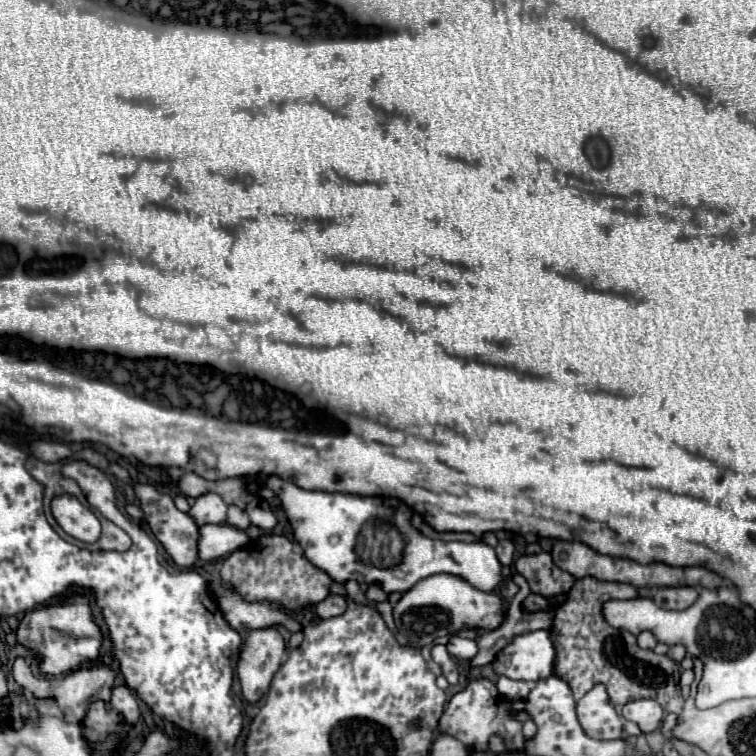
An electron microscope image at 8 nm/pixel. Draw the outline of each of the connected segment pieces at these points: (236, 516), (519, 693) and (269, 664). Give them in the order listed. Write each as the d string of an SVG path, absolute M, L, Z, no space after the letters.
M229 506L229 512L227 512L227 524L239 528L239 530L247 530L249 528L249 516L245 510L237 508L237 506Z
M501 676L497 680L497 690L507 698L507 700L525 700L525 696L529 694L531 690L531 684L529 682L517 682L517 680L511 680L511 678L505 678Z
M275 628L249 630L237 662L237 678L243 698L259 702L269 692L269 684L285 654L285 640Z

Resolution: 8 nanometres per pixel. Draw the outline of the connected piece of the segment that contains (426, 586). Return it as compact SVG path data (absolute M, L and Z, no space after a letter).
M435 574L417 582L393 608L395 626L407 636L411 646L423 648L433 644L435 638L455 636L461 630L497 630L505 622L505 604L493 592L481 592L467 580L453 574Z

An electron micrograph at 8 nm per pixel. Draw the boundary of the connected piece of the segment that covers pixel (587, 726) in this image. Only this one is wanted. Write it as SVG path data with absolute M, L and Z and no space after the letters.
M595 684L579 702L577 702L579 724L585 734L597 740L613 740L621 736L621 718L609 702L609 694L603 684Z

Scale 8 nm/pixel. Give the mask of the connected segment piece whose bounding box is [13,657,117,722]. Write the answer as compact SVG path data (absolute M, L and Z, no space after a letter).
M22 657L15 658L15 664L13 664L13 676L15 676L15 682L19 686L23 686L25 690L29 690L31 694L35 694L37 698L47 698L47 696L53 696L63 714L65 714L65 720L67 722L83 722L85 716L87 716L87 710L89 710L89 704L93 700L105 700L109 702L109 696L111 696L111 686L117 678L117 672L107 666L107 664L95 664L95 666L83 666L71 674L67 674L65 678L59 678L59 680L39 680L31 674L27 662Z

